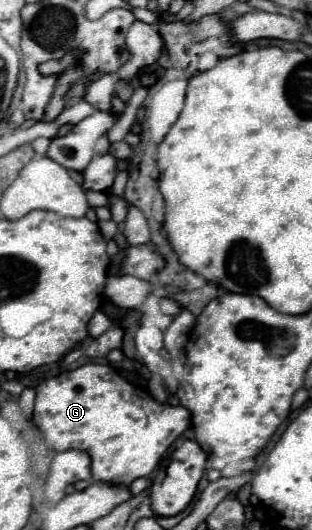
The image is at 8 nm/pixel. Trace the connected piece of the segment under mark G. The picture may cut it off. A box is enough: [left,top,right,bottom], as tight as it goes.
[34,364,190,484]

